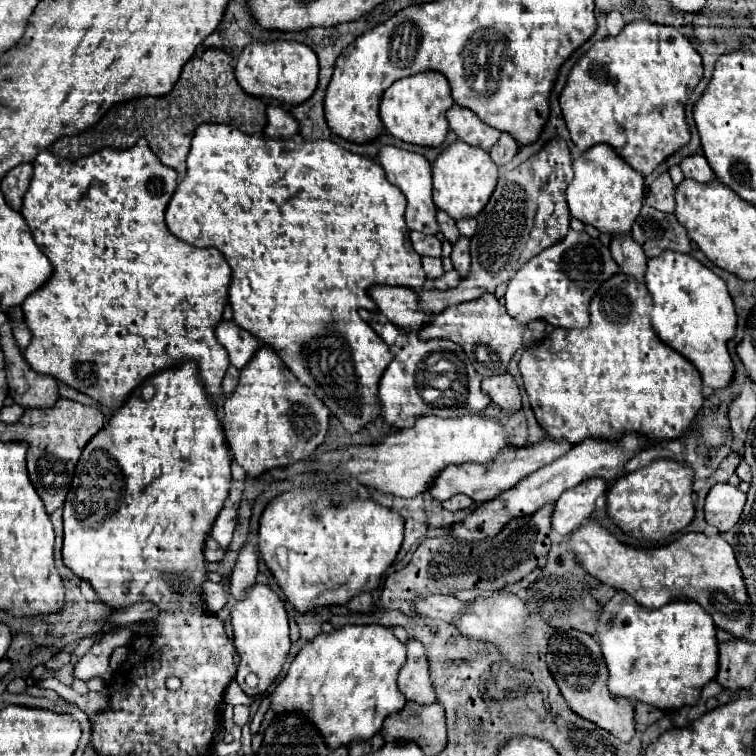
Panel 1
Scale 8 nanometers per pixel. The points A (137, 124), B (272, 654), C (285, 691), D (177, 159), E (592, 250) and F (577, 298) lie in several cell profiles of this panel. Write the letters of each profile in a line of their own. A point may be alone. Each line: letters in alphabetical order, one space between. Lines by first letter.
A D
B
C
E F

